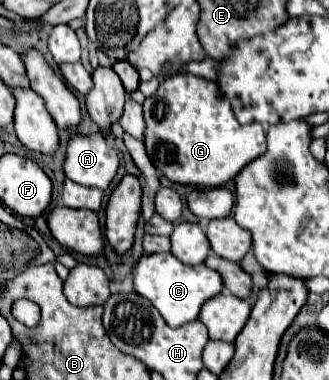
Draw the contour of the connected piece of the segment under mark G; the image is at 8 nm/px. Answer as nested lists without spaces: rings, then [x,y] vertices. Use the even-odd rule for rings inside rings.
[[[177,73],[169,75],[161,81],[159,89],[145,99],[143,103],[143,117],[145,117],[145,149],[147,155],[153,159],[157,169],[163,169],[165,177],[173,183],[181,185],[195,185],[195,187],[221,187],[231,181],[249,161],[265,153],[265,129],[259,123],[241,125],[227,99],[221,97],[217,83],[207,81],[203,77],[195,77],[191,73]]]

